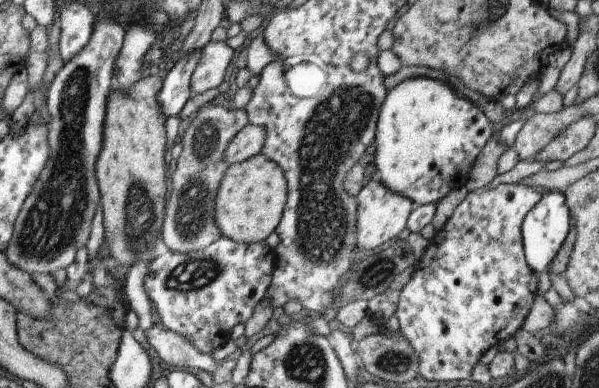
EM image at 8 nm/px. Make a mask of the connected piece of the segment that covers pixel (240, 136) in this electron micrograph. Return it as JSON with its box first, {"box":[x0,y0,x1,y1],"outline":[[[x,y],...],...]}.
{"box":[225,124,265,164],"outline":[[[246,124],[230,140],[225,149],[225,160],[233,164],[261,153],[265,140],[265,127]]]}

